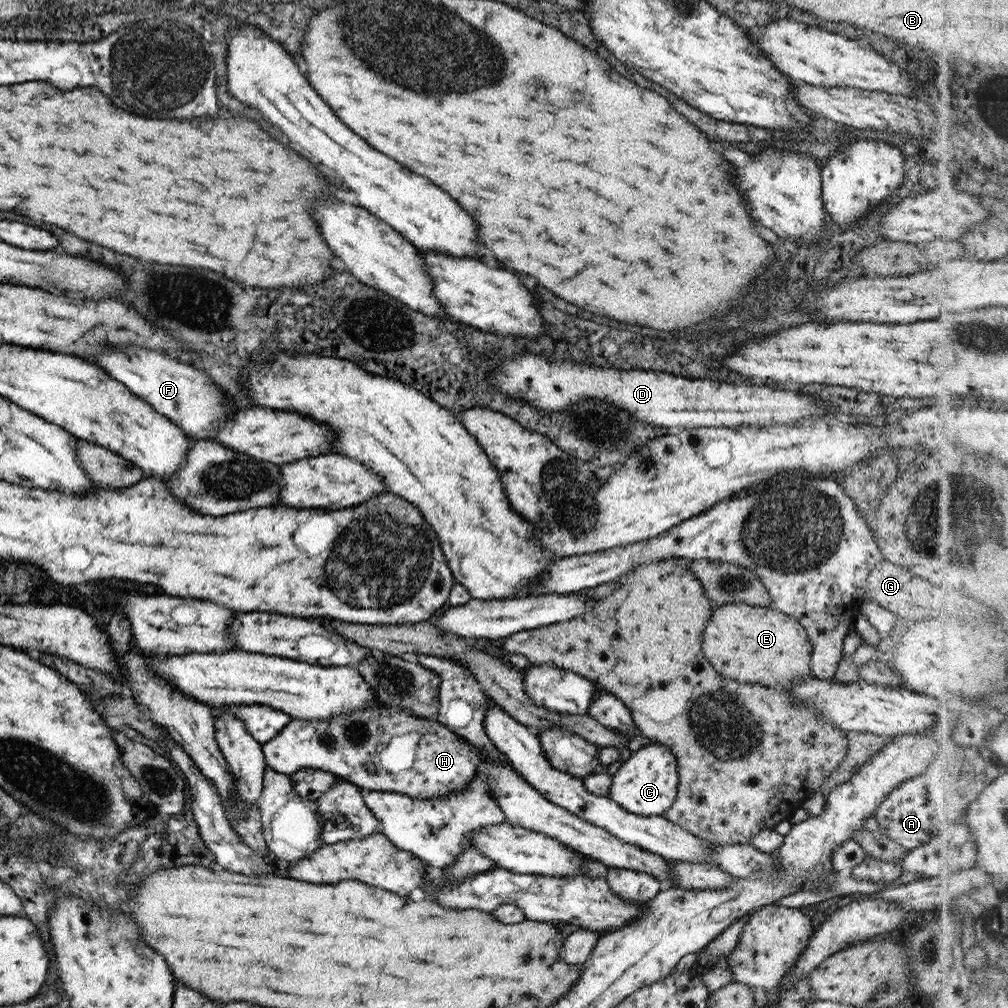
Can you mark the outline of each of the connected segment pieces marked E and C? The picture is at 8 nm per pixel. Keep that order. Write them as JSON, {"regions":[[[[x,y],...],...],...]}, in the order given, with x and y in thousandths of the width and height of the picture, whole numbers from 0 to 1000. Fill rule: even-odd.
{"regions":[[[[726,597],[708,601],[697,623],[695,645],[703,659],[727,676],[779,685],[805,670],[805,636],[793,617],[764,601]]],[[[646,735],[610,763],[602,791],[626,808],[657,810],[671,791],[672,775],[670,751],[661,740]]]]}

